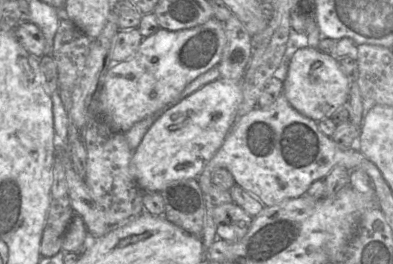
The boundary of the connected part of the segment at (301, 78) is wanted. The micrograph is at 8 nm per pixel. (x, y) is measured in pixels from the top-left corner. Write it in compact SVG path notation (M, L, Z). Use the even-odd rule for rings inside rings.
M308 46L298 49L292 58L287 58L283 94L300 114L319 122L345 107L349 100L350 80L341 71L338 60L330 54Z

